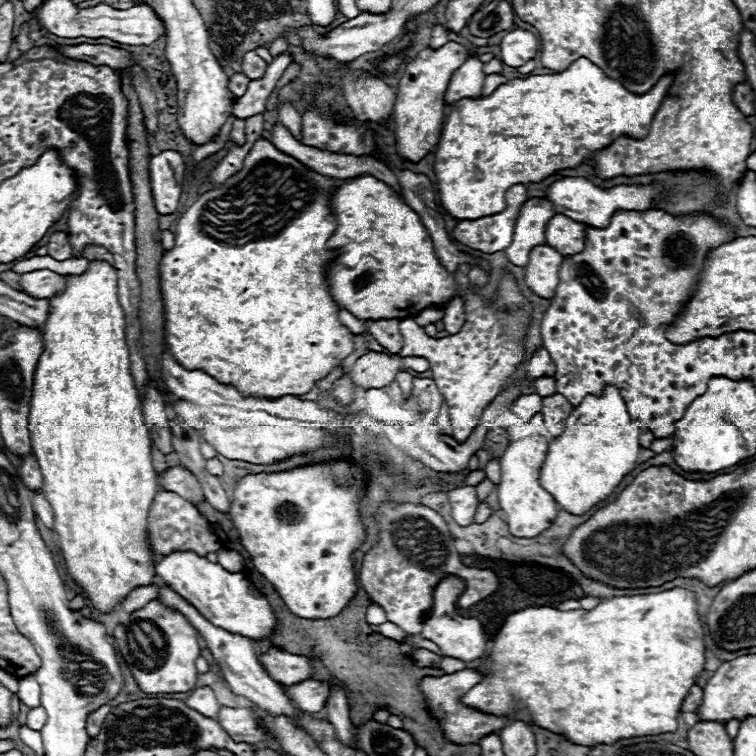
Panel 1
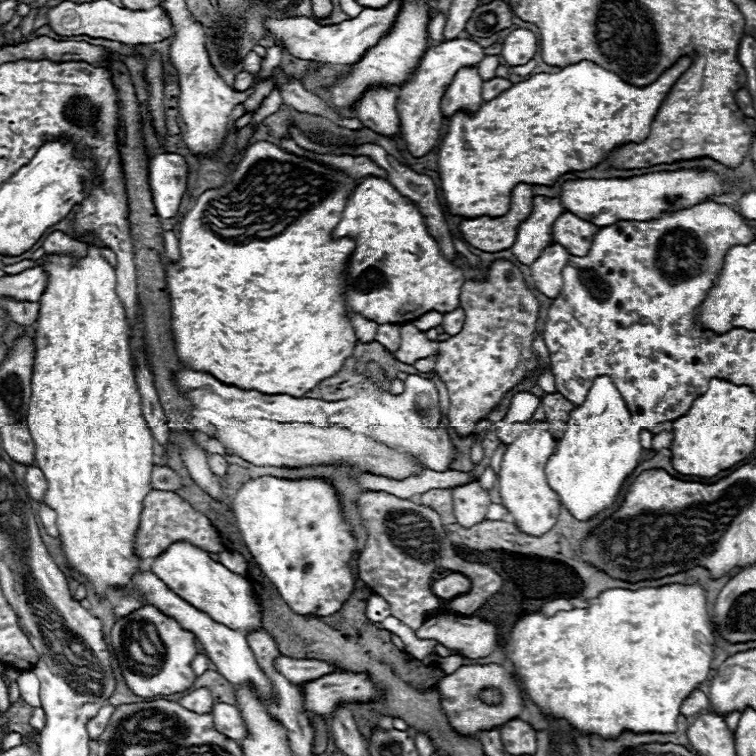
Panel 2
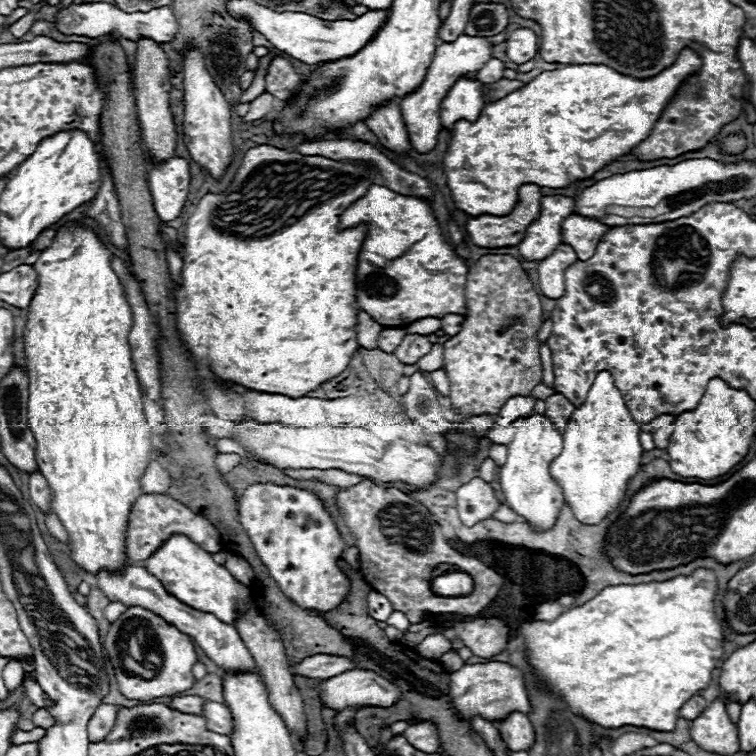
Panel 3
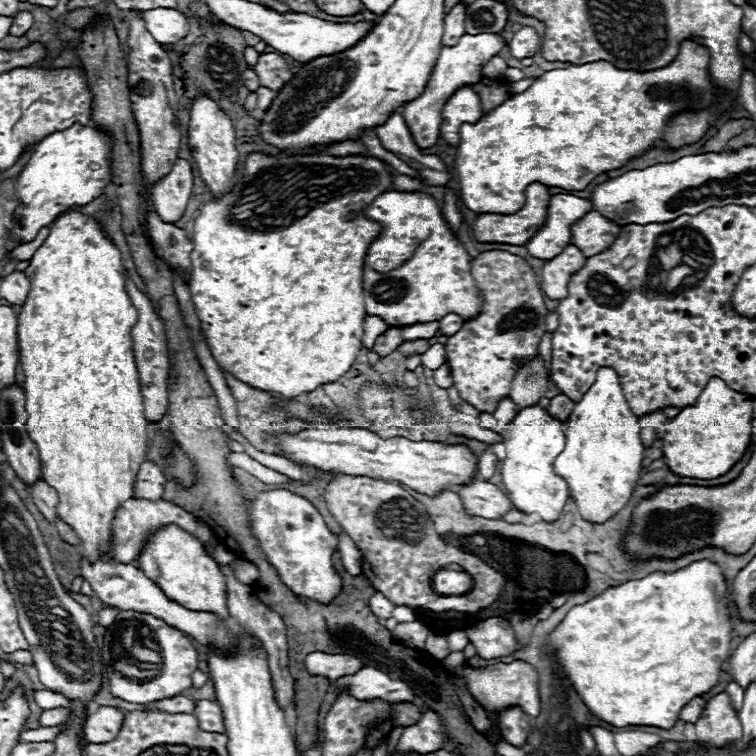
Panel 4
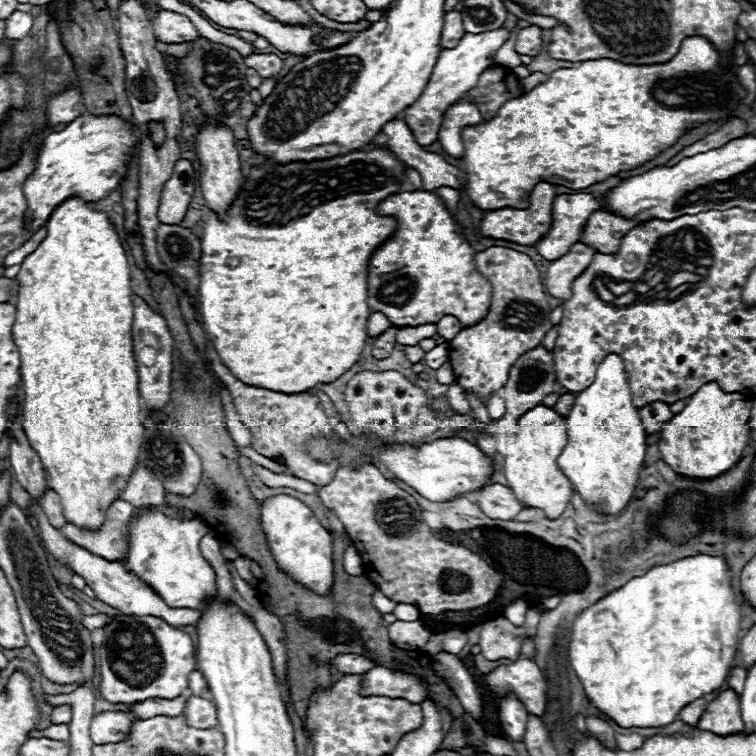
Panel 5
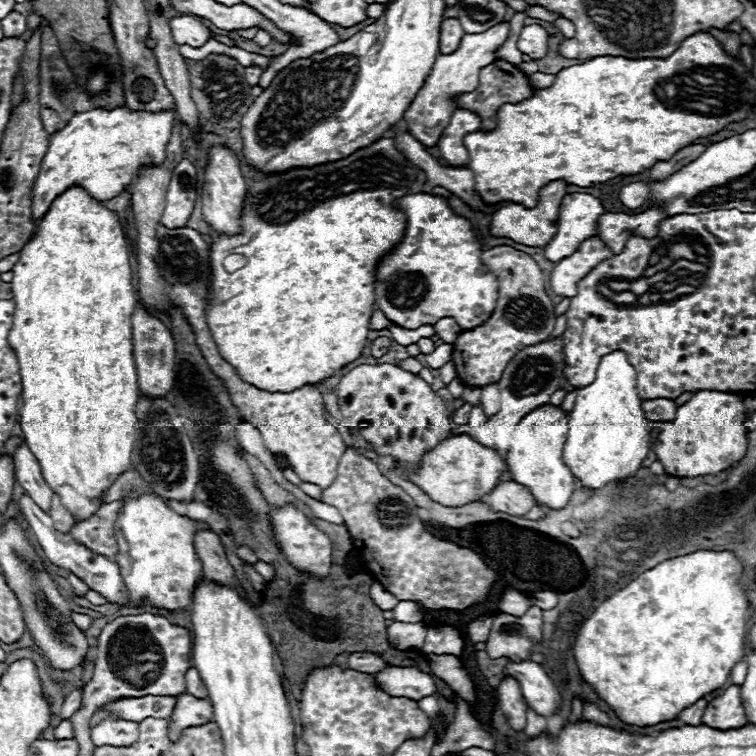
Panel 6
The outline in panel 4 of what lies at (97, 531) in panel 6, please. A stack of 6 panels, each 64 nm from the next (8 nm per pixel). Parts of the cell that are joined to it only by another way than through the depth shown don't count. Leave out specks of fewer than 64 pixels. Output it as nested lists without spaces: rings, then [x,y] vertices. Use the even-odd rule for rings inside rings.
[[[132,498],[132,500],[124,502],[124,504],[120,506],[120,510],[116,512],[116,520],[114,520],[114,526],[112,526],[114,548],[112,548],[110,558],[116,560],[116,562],[122,562],[122,564],[136,562],[136,560],[140,558],[140,552],[142,552],[144,544],[148,542],[150,534],[152,534],[154,530],[158,530],[160,526],[168,526],[168,524],[176,524],[176,526],[184,528],[186,532],[194,534],[196,538],[200,538],[200,542],[202,542],[204,546],[206,546],[208,542],[212,542],[212,538],[214,538],[212,528],[210,528],[204,520],[196,518],[194,514],[190,514],[190,512],[186,512],[184,508],[176,506],[174,502],[168,502],[168,500],[164,500],[164,498],[160,498],[160,500],[136,500],[136,498]],[[60,518],[54,520],[54,526],[56,526],[56,530],[58,530],[58,536],[60,536],[64,542],[68,542],[68,544],[76,544],[76,542],[80,542],[80,540],[76,538],[74,530],[72,530],[68,524],[64,524]]]

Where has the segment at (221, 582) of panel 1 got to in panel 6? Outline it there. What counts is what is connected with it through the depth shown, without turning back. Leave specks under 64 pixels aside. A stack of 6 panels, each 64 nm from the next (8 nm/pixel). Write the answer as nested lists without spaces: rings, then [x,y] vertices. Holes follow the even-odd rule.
[[[142,496],[140,500],[122,500],[124,510],[116,520],[118,554],[114,560],[126,582],[132,600],[148,598],[154,606],[166,610],[184,610],[192,606],[192,596],[198,582],[204,578],[202,562],[196,556],[194,536],[196,530],[210,530],[206,522],[190,520],[168,510],[160,500]]]

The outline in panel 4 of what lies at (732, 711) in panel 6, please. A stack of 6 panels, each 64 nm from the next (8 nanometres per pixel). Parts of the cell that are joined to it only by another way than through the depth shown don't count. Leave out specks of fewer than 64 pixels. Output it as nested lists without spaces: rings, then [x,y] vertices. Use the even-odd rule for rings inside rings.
[[[726,692],[708,700],[702,716],[698,718],[698,722],[694,722],[694,726],[698,742],[714,748],[734,746],[742,738],[742,726],[738,714],[732,710]]]

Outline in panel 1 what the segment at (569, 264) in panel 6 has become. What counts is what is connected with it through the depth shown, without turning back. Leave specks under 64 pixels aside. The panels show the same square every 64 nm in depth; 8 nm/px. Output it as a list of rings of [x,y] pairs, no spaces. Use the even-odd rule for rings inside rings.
[[[534,246],[530,250],[528,264],[524,266],[526,286],[540,298],[552,298],[560,282],[558,270],[560,270],[562,260],[564,258],[554,248]]]

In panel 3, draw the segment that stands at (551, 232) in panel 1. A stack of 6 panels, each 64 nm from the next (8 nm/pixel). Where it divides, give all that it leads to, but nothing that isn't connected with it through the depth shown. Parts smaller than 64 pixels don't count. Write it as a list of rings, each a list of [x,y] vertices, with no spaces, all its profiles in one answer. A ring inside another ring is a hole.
[[[570,214],[562,222],[562,242],[574,246],[574,252],[580,260],[588,260],[600,238],[610,230],[610,226],[600,224],[594,218],[584,218],[578,214]]]

